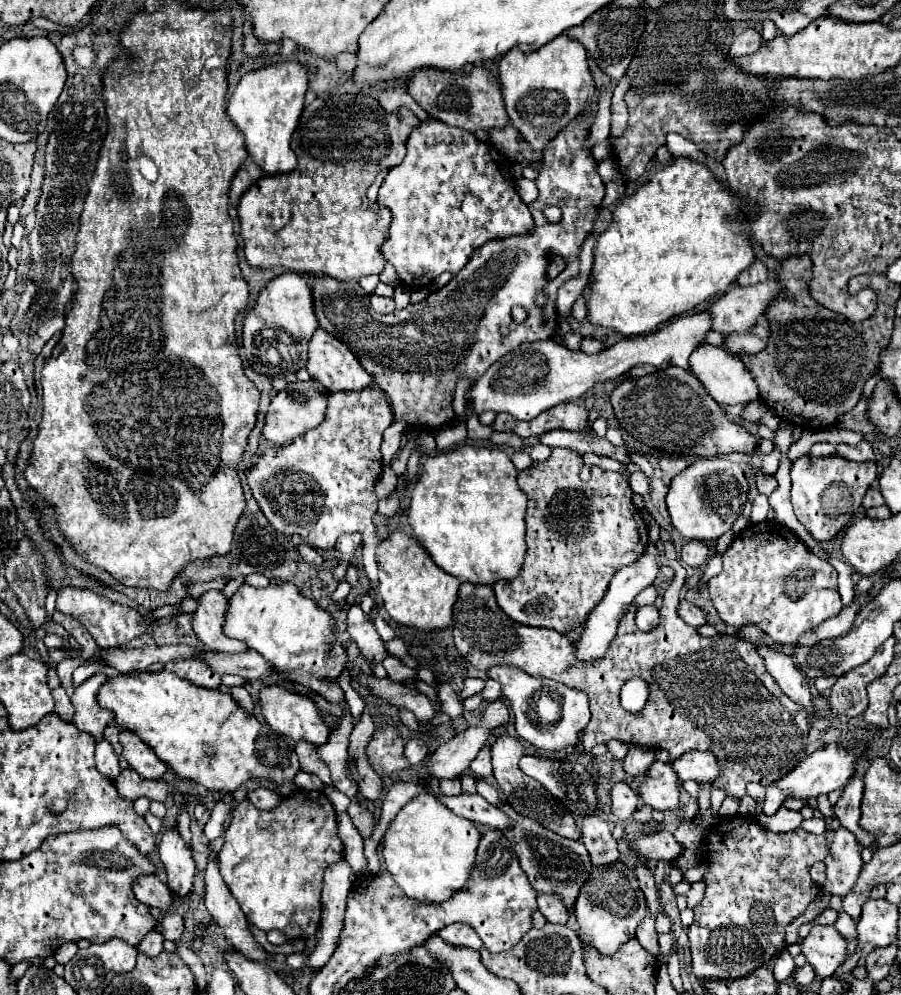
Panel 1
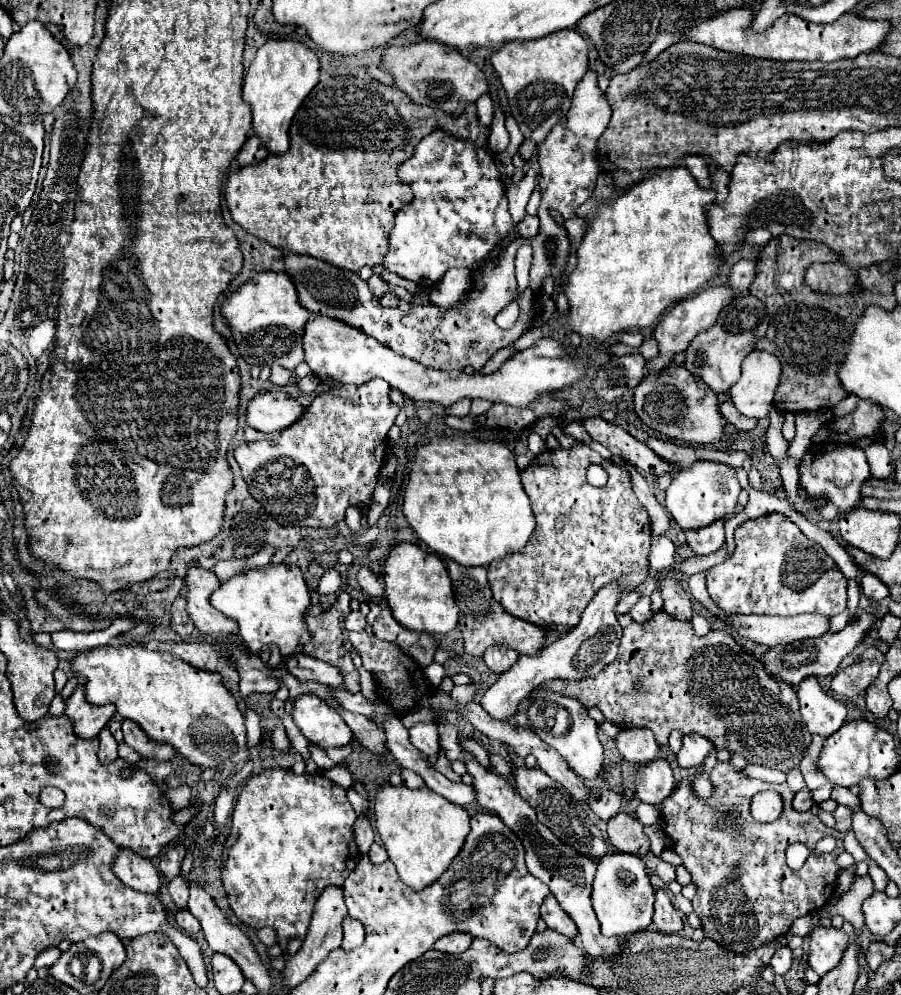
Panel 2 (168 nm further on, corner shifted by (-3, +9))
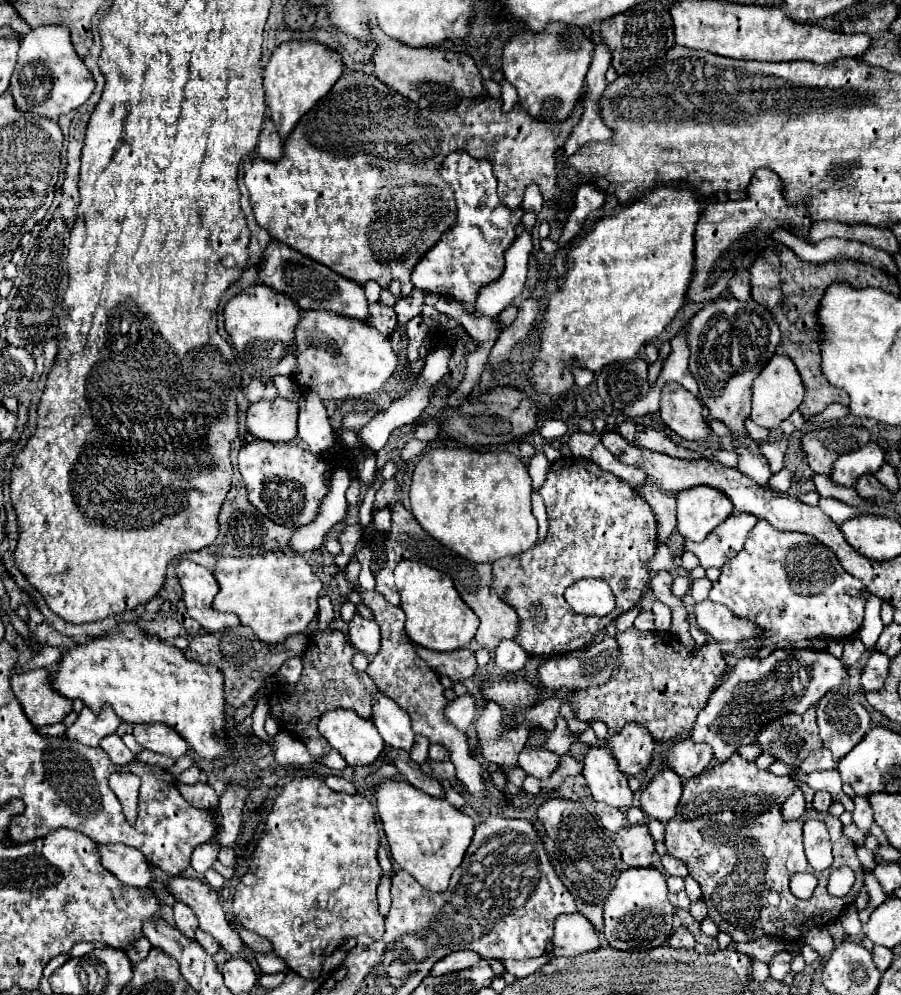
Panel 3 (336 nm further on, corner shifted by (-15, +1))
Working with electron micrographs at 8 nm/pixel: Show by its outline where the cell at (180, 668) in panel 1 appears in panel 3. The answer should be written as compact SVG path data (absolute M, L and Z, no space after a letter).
M238 626L238 628L228 628L228 632L202 634L192 638L184 656L200 664L216 666L224 674L224 688L228 688L226 704L240 708L264 686L266 680L272 680L276 676L276 672L288 658L302 656L306 648L308 648L308 636L304 634L288 636L288 642L276 646L276 644L260 644L260 640L256 640L254 632L248 626Z

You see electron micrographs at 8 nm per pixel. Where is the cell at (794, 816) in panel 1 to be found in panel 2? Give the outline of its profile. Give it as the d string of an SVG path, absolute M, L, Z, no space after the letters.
M804 786L800 792L796 792L792 806L794 806L798 812L808 812L808 810L814 806L814 800L812 800L812 794L810 794L808 786Z

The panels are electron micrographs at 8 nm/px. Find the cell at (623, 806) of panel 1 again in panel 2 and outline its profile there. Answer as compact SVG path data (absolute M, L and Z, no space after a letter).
M594 788L588 792L588 802L590 802L590 808L592 812L608 822L612 816L616 816L620 812L620 804L622 804L622 796L612 792L612 790L602 790L602 788Z

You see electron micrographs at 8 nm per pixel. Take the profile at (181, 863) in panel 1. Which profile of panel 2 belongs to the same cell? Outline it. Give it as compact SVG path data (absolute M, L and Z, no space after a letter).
M176 876L174 880L168 882L168 894L172 898L172 902L178 906L178 908L186 908L186 902L188 902L188 884L182 876Z

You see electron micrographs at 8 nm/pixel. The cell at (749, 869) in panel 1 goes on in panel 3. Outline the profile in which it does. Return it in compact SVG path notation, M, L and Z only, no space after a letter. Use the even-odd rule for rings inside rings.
M738 754L728 762L686 780L676 816L666 822L664 844L668 854L688 866L690 876L702 888L708 918L712 918L718 930L726 932L732 942L752 942L762 936L796 942L800 936L806 936L812 926L822 926L838 918L844 902L830 896L826 890L830 872L836 867L848 866L854 870L856 882L852 886L852 900L856 900L864 884L864 872L854 852L856 848L842 836L842 822L836 816L820 814L812 808L812 796L814 790L808 784L796 784L788 776L762 772L754 762L748 762ZM796 788L806 796L806 812L798 820L784 820L780 816L780 804L792 796ZM808 818L822 818L830 832L836 834L833 864L824 872L818 872L808 864L802 848L802 826ZM798 872L810 872L818 880L818 886L808 900L800 900L790 892L790 876Z

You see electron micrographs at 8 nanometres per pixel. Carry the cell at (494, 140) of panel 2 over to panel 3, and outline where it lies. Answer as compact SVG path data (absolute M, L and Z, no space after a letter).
M504 80L504 82L502 82L502 112L512 110L516 102L518 102L518 94L516 94L516 90Z

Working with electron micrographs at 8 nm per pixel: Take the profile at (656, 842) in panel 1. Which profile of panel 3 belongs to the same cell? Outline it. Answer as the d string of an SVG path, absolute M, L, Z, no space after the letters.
M646 824L626 826L614 834L614 842L622 852L626 866L652 866L654 856L654 838L648 832Z

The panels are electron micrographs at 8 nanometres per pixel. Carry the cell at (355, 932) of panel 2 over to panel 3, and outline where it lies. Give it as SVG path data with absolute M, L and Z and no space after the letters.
M296 778L274 798L264 822L264 834L250 857L249 870L238 880L232 906L246 930L252 930L274 944L274 952L284 958L290 970L304 978L320 976L322 954L334 952L344 938L366 934L380 940L384 918L378 912L376 888L382 868L376 860L378 828L374 808L368 798L330 790L320 778Z

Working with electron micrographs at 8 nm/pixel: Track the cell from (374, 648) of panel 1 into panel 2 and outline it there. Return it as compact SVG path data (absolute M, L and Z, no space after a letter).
M350 612L344 620L344 628L348 632L362 632L366 628L366 618L360 612Z

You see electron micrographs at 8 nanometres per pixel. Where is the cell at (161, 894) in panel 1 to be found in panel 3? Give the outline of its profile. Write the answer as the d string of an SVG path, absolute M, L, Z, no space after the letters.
M124 844L100 846L102 866L110 870L122 884L132 888L150 888L154 880L154 872L146 862L142 852L136 848L128 848Z

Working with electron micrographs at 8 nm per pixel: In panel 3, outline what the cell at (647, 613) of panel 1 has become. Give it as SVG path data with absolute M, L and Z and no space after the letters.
M642 610L634 620L634 628L638 630L654 630L654 614L652 610Z

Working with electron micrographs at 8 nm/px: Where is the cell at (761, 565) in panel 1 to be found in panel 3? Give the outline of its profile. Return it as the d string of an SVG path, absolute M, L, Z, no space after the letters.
M758 520L748 534L744 550L724 564L720 572L708 598L768 632L768 640L754 642L752 646L744 644L746 650L816 636L840 640L856 634L862 626L864 600L846 594L846 588L860 584L860 580L846 574L836 554L808 534L780 532L766 520Z

